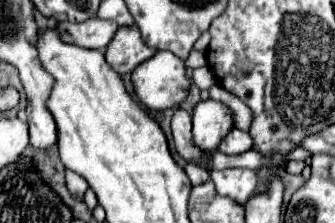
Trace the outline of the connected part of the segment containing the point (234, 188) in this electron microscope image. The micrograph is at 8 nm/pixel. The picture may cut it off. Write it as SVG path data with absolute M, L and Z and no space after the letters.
M232 168L232 170L214 170L212 182L216 184L216 190L220 196L234 198L236 202L244 204L256 188L256 174L248 168Z

